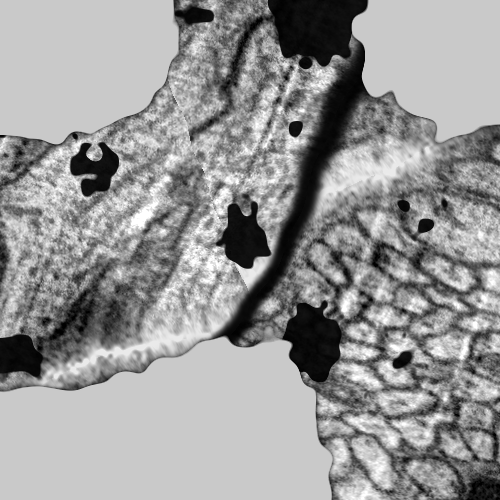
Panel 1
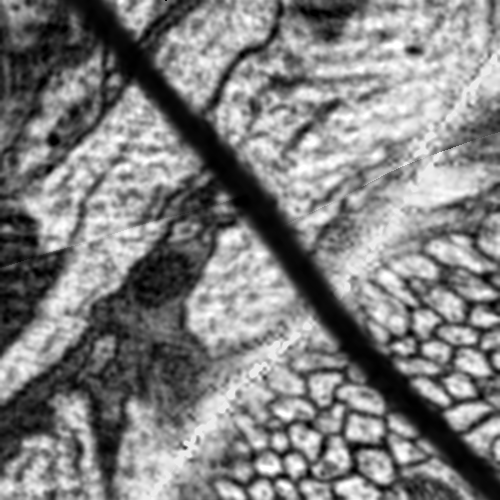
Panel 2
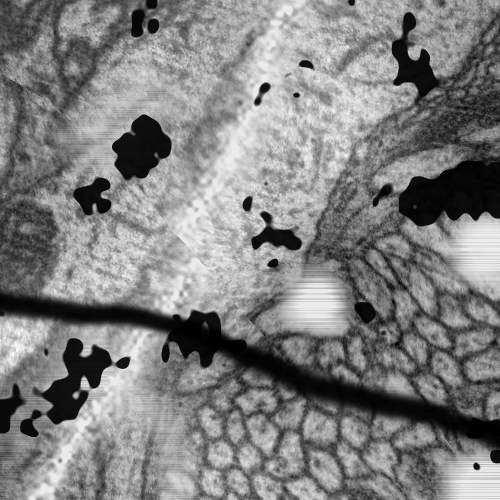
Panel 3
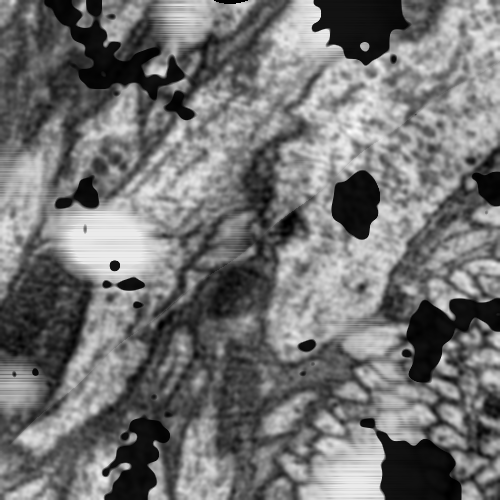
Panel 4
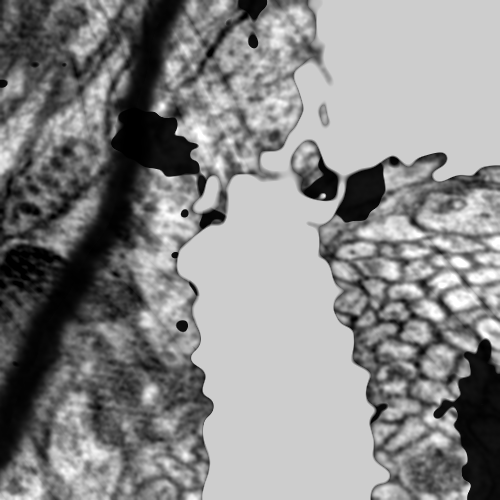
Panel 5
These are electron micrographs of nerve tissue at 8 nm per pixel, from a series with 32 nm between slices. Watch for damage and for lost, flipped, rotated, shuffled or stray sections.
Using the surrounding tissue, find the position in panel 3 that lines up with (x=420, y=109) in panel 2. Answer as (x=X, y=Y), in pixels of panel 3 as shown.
(x=442, y=62)

